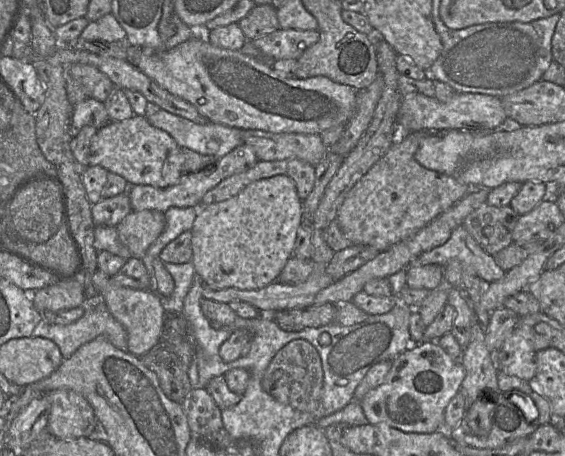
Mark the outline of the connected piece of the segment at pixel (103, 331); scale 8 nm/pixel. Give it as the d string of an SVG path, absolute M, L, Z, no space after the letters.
M101 298L88 301L81 307L84 308L84 314L78 321L69 325L58 325L49 324L41 319L32 336L51 340L57 345L65 360L82 345L98 337L104 337L120 350L127 350L127 334Z

